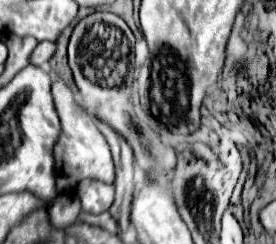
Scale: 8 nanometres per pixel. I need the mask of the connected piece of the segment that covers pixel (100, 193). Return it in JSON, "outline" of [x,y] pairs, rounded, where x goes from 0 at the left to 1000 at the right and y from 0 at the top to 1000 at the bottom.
{"outline":[[[301,738],[272,770],[272,787],[293,811],[301,869],[322,869],[322,877],[366,877],[395,861],[395,844],[409,836],[409,803],[417,803],[409,762],[359,746],[359,738]]]}

